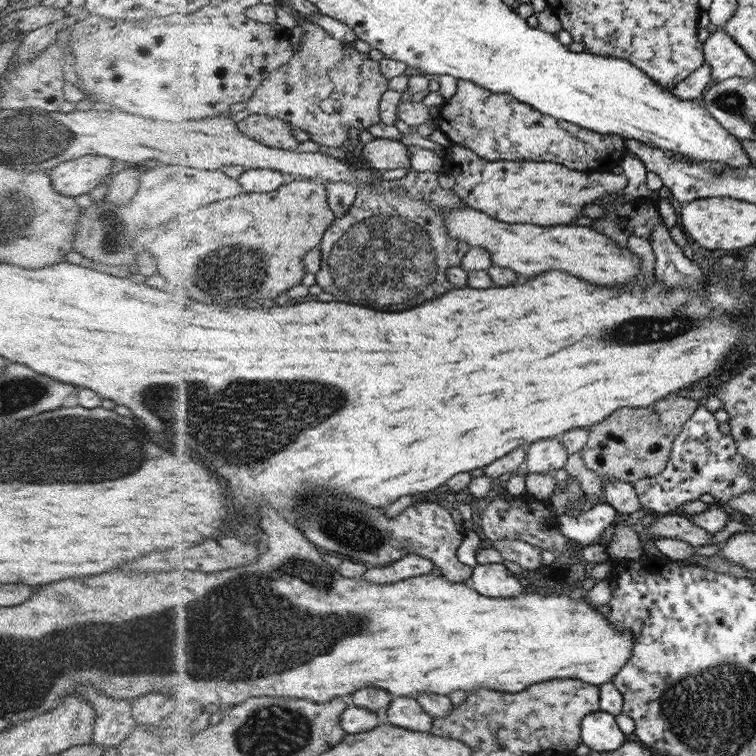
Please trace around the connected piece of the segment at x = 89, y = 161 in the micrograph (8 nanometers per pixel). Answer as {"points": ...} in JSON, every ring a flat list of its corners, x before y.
{"points":[[98,154,72,159,49,171,56,192,68,197,80,196,108,181,116,160]]}

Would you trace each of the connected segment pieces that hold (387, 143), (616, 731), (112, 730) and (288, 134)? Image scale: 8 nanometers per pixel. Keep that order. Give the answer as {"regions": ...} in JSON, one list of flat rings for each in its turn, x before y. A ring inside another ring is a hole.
{"regions":[[[374,138,364,147,367,167,380,173,396,168,412,170,416,156,410,156,409,146,396,139]],[[600,710,583,718,584,744,592,751,618,750,626,742,626,736,616,725,614,717,614,715]],[[90,685,80,687,80,691,76,692,84,695,95,710,92,742,98,747,118,746,137,726,130,714,131,703,127,700,112,700,107,695,100,696]],[[253,112,252,115,238,123,238,128,252,138,273,147,294,150,300,146,300,140,294,134,295,127,280,118]]]}

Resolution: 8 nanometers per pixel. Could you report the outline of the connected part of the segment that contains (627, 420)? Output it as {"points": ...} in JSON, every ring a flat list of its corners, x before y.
{"points":[[664,398,651,407,619,408,607,419,590,427,587,443,579,453,586,468,598,474,603,491,610,482,619,480,634,484,640,479,660,475,667,468,675,439,683,430,684,423,700,407,695,399,688,400,688,404,672,404]]}

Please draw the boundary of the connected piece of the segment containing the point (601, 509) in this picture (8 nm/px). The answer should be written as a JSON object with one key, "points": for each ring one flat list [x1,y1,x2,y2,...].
{"points":[[598,503,578,516,562,514,558,517,560,533,576,540,580,545,588,546,599,542,606,528,614,523,617,510,608,503]]}

